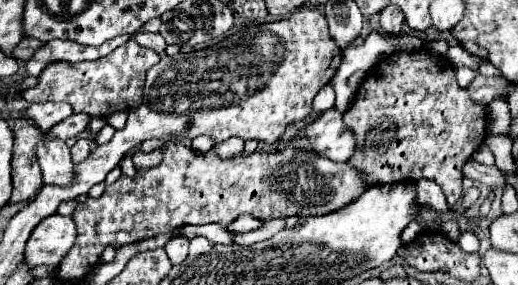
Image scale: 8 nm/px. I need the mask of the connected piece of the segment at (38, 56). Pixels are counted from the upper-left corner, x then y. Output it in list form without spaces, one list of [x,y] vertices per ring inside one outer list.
[[[123,34],[120,37],[114,37],[98,47],[90,47],[90,45],[82,45],[76,41],[64,41],[64,39],[56,39],[50,43],[44,43],[42,47],[38,47],[38,51],[34,51],[34,59],[26,61],[26,71],[28,75],[38,75],[48,63],[54,61],[94,61],[94,59],[102,59],[108,53],[112,53],[118,45],[126,43],[130,39],[130,35]]]

